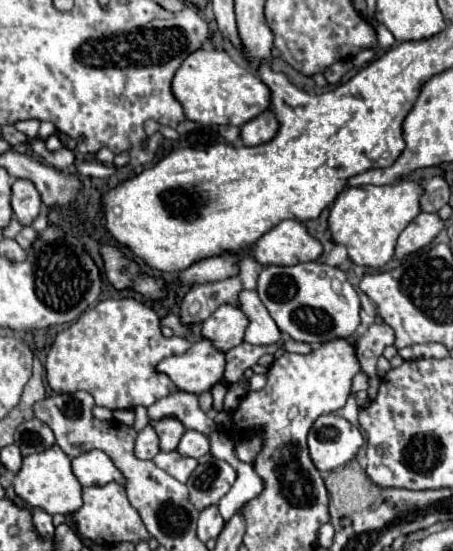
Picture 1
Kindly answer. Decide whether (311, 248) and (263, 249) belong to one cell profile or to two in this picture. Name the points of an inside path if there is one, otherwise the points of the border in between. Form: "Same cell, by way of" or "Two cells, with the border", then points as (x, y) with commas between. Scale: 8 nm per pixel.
Same cell, by way of (284, 250), (265, 246)

